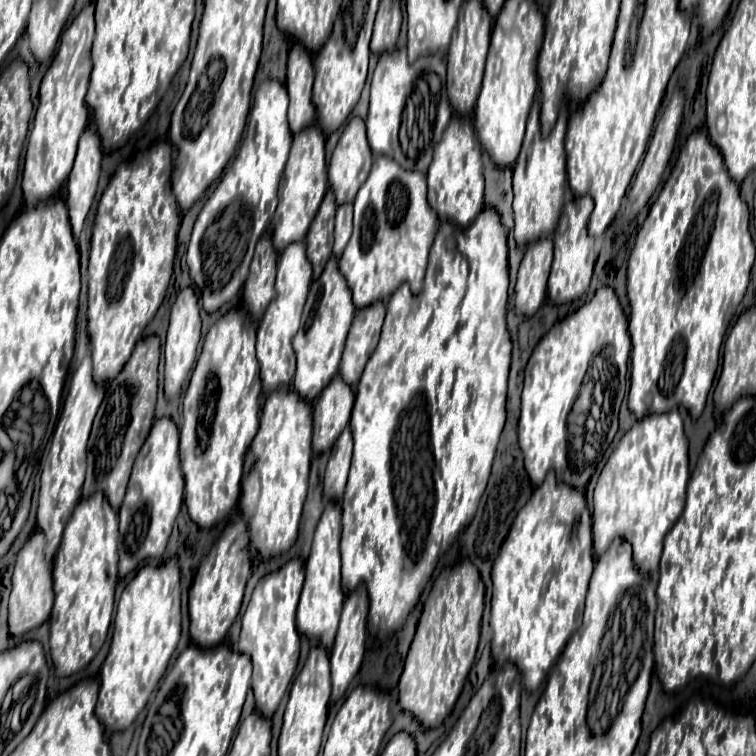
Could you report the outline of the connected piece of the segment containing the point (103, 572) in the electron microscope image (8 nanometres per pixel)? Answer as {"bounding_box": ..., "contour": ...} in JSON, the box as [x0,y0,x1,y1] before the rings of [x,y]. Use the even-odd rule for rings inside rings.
{"bounding_box":[49,492,117,678],"contour":[[[103,492],[81,500],[63,532],[53,562],[55,606],[49,618],[51,658],[61,678],[83,670],[107,638],[117,586],[117,536],[117,512],[109,506]]]}

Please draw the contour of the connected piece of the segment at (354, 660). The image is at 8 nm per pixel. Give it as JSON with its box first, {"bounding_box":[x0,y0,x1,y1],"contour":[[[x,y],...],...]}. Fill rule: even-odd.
{"bounding_box":[331,586,369,702],"contour":[[[359,586],[355,592],[351,592],[343,604],[343,614],[341,614],[341,624],[339,624],[339,632],[335,638],[335,644],[331,648],[331,680],[333,680],[333,696],[331,700],[337,702],[339,698],[343,698],[343,694],[347,692],[351,680],[355,678],[355,674],[361,668],[363,662],[363,654],[365,654],[365,620],[367,620],[367,610],[369,610],[369,600],[367,600],[367,590],[363,586]]]}

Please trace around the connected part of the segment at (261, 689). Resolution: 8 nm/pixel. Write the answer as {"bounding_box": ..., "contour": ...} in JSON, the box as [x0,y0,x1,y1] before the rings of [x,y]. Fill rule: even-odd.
{"bounding_box":[239,558,305,718],"contour":[[[299,558],[289,560],[283,568],[267,574],[255,588],[251,602],[243,616],[239,650],[253,660],[253,692],[255,706],[263,718],[273,718],[283,694],[287,692],[299,662],[299,632],[295,626],[295,610],[305,580],[305,568]]]}

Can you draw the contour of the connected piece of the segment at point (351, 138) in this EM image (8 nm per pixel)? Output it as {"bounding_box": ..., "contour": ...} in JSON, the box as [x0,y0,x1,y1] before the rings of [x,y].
{"bounding_box":[329,118,373,204],"contour":[[[351,118],[329,162],[329,186],[337,204],[351,204],[373,164],[373,152],[367,142],[365,122]]]}

